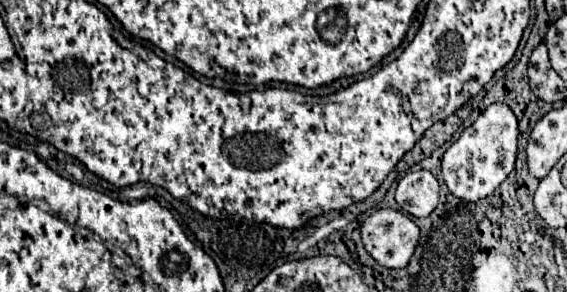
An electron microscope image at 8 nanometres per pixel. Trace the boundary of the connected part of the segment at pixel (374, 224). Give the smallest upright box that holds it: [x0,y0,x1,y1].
[361,208,419,268]

